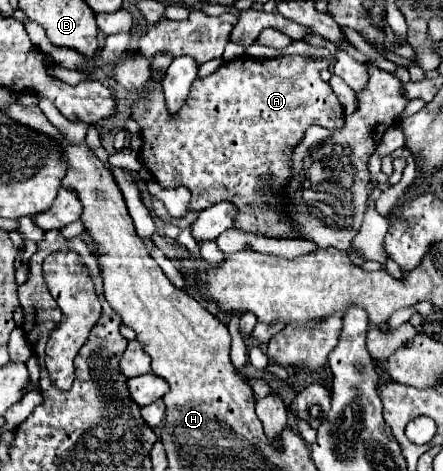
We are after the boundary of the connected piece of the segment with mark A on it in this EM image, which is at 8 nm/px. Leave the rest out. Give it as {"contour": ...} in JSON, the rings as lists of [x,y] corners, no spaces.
{"contour":[[[156,53],[154,61],[150,63],[150,71],[158,77],[150,79],[146,93],[142,93],[140,101],[132,105],[132,119],[140,125],[142,139],[142,147],[138,151],[140,163],[152,173],[152,177],[156,177],[160,187],[190,189],[192,199],[188,203],[188,211],[204,211],[220,201],[230,201],[236,205],[238,211],[238,215],[234,217],[236,229],[266,237],[296,239],[298,235],[292,231],[294,221],[284,215],[274,215],[280,207],[280,199],[276,197],[282,193],[282,189],[290,183],[294,175],[290,169],[290,151],[296,149],[298,141],[302,141],[306,129],[310,125],[342,129],[344,125],[344,109],[336,93],[320,77],[320,71],[328,67],[328,61],[314,61],[300,55],[278,55],[272,59],[258,61],[250,55],[242,55],[234,61],[222,63],[208,77],[196,79],[190,89],[190,95],[186,97],[186,103],[178,113],[174,113],[174,117],[170,117],[170,111],[166,109],[162,93],[162,75],[166,73],[170,63],[170,53]]]}

